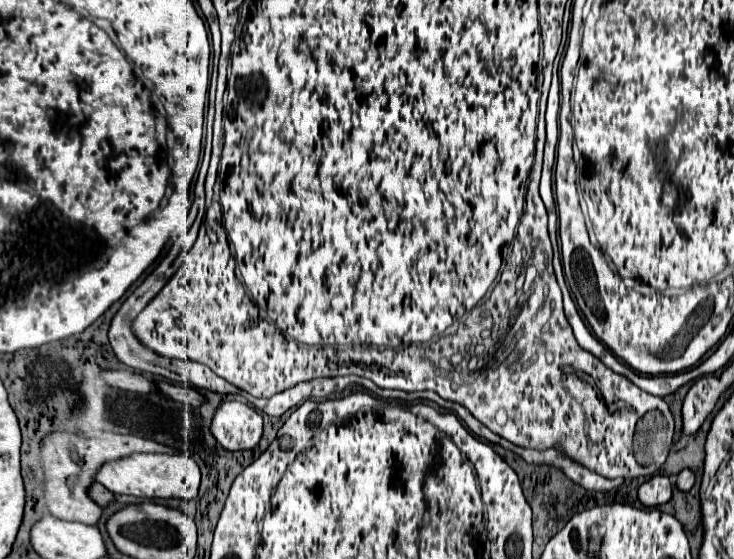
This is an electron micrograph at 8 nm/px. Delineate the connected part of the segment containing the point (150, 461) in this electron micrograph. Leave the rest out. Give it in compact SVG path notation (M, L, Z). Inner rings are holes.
M134 454L130 458L116 460L114 464L104 464L96 476L96 482L106 486L114 494L130 494L136 498L178 498L194 500L200 488L200 468L192 458L186 456L166 456L166 454Z

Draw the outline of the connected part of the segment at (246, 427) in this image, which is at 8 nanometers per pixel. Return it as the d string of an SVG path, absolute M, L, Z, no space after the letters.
M224 402L214 414L210 430L226 450L248 450L260 442L264 420L248 404Z

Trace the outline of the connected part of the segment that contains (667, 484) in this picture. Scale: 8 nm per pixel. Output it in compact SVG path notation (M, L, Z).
M654 476L648 482L644 482L638 490L638 500L650 508L666 504L670 498L672 498L672 482L668 476Z

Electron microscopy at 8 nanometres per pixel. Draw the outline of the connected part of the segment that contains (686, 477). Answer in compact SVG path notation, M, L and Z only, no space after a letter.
M682 470L678 474L678 480L676 480L676 486L682 490L682 492L688 492L696 482L696 474L692 470Z

